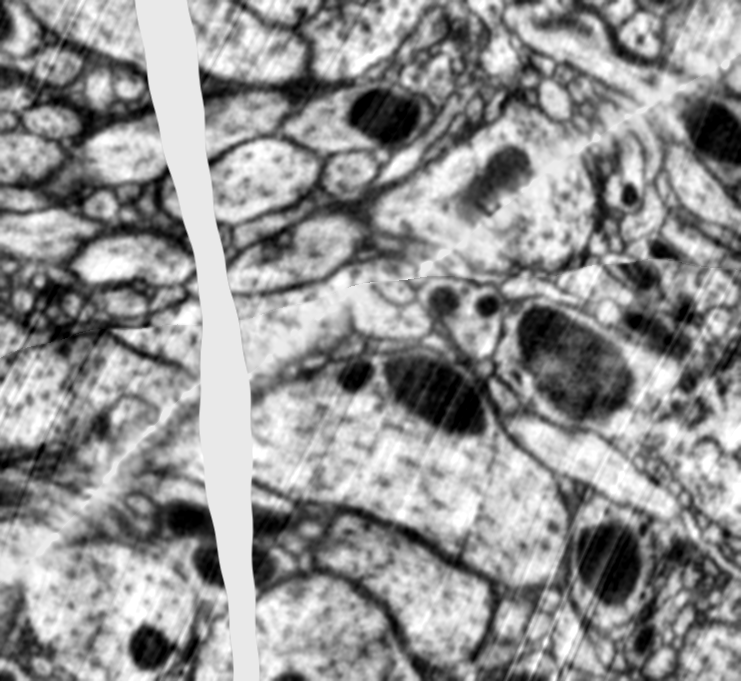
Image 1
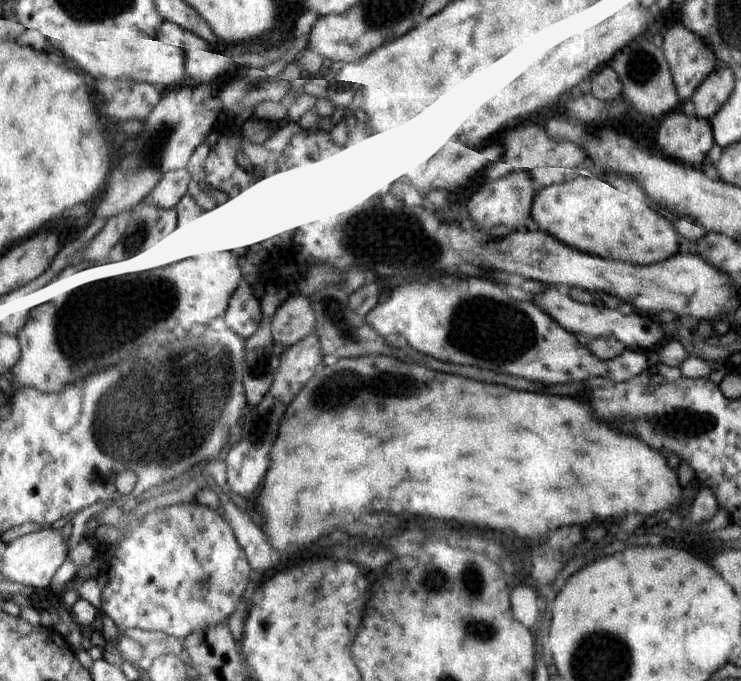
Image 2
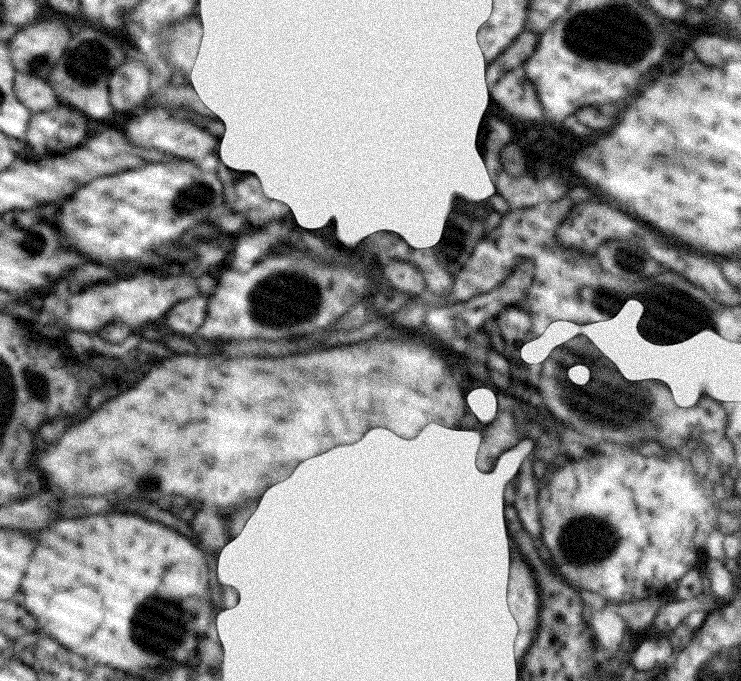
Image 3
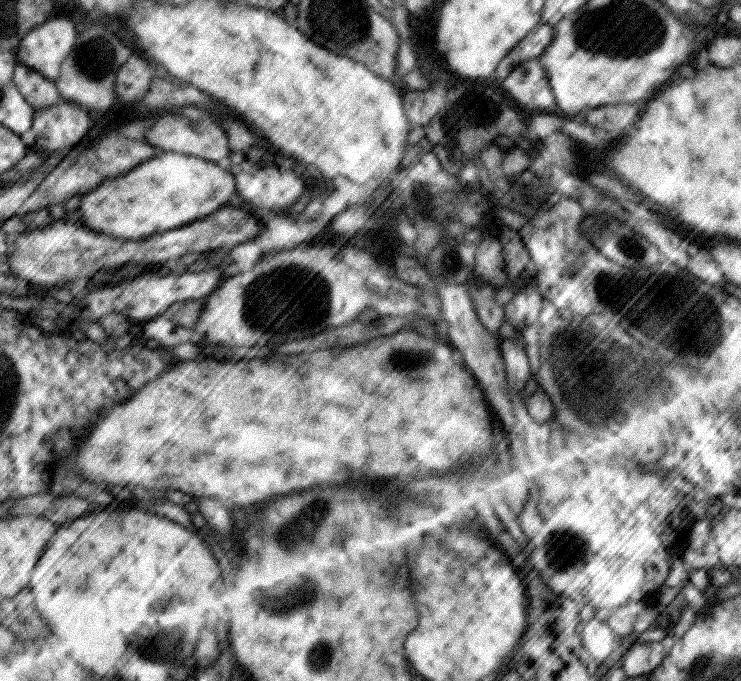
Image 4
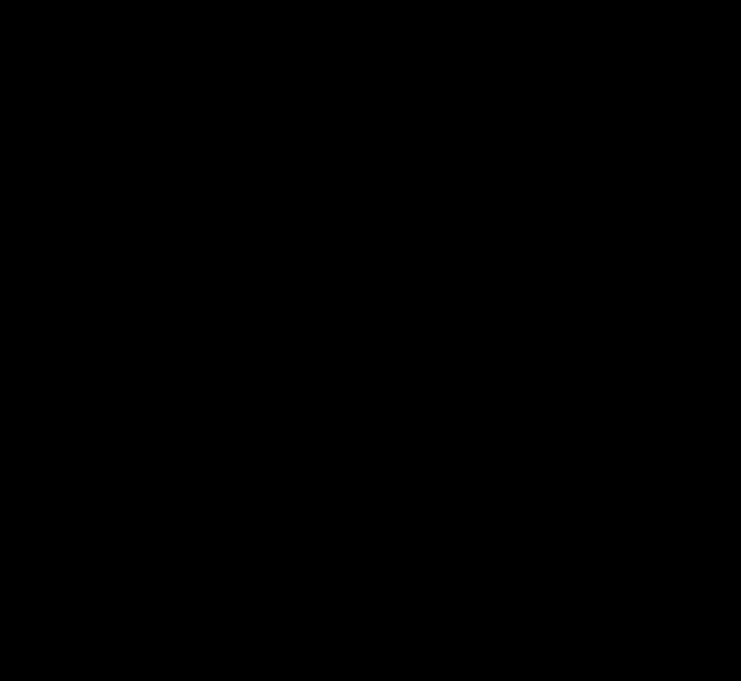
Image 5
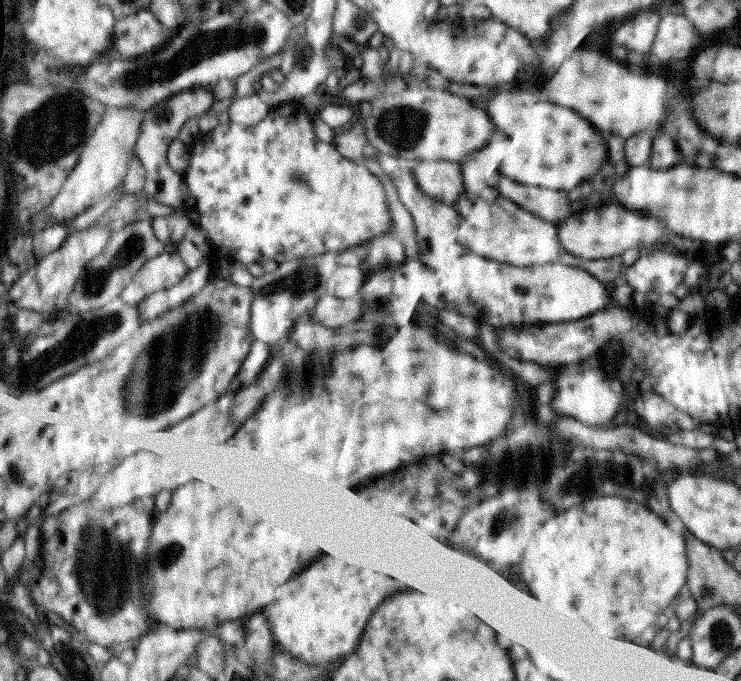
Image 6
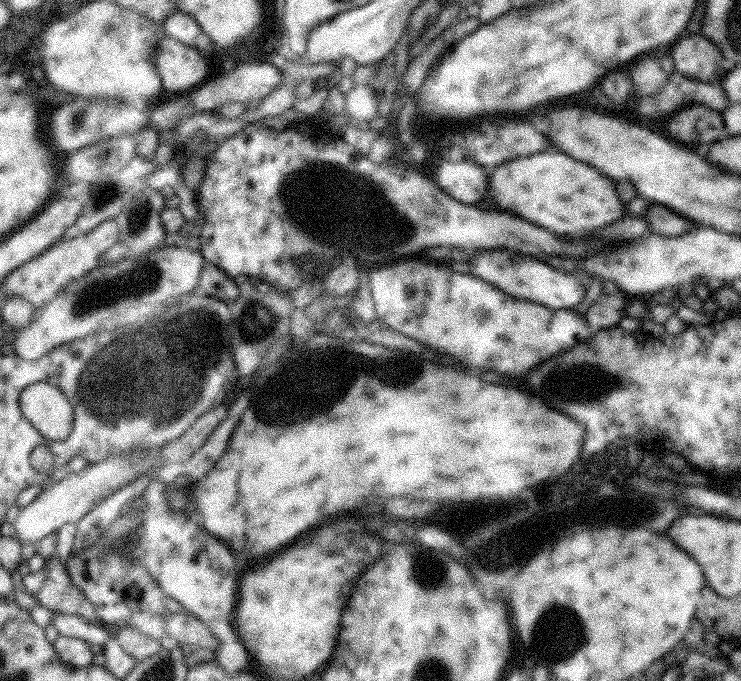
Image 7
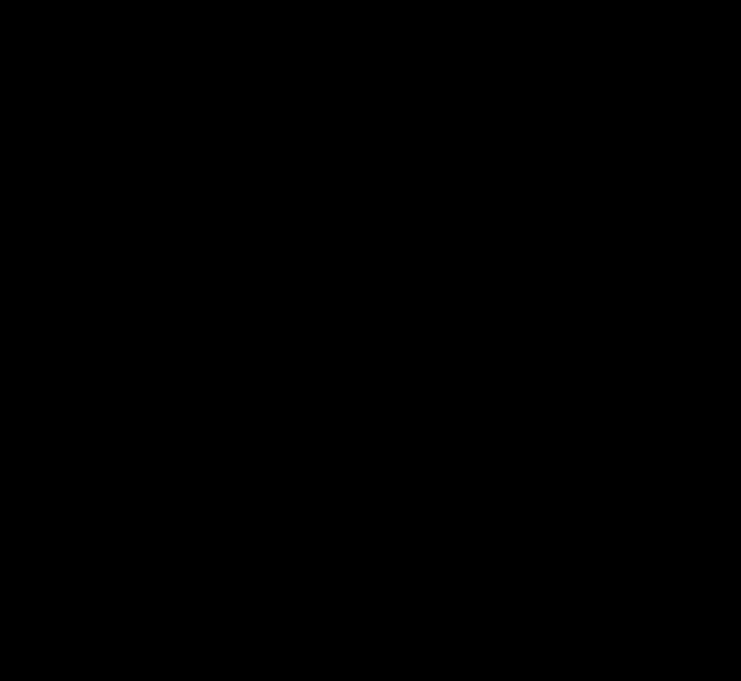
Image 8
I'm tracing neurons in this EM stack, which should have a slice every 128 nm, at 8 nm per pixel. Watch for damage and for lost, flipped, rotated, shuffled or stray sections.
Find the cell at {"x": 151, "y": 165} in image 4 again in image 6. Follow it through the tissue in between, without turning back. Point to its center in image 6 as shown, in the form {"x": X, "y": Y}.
{"x": 534, "y": 144}

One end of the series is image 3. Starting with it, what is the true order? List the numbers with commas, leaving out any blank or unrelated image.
3, 4, 2, 7, 1, 6

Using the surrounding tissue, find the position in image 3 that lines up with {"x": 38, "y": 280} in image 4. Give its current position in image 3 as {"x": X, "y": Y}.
{"x": 30, "y": 283}

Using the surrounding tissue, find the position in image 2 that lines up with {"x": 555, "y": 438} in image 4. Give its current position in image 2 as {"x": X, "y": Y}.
{"x": 219, "y": 465}

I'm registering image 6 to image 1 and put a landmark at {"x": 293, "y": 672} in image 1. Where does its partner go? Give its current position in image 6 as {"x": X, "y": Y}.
{"x": 439, "y": 669}

